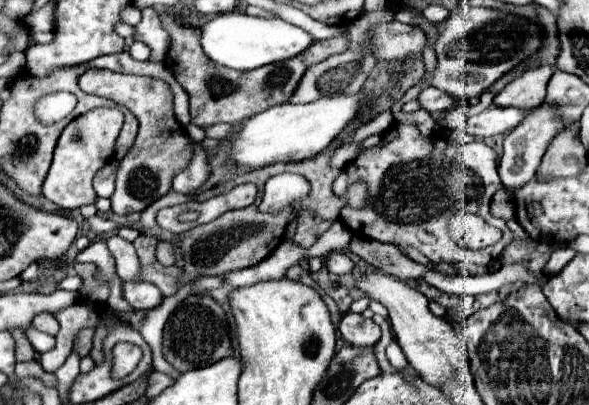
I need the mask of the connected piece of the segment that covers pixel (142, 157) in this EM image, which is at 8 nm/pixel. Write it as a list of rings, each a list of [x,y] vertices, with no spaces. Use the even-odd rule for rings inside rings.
[[[88,70],[78,84],[84,92],[106,96],[116,104],[128,108],[138,118],[140,130],[138,130],[136,142],[118,164],[116,190],[110,200],[112,200],[112,210],[116,214],[142,212],[154,200],[170,192],[172,176],[178,170],[184,170],[188,166],[194,146],[200,146],[200,144],[194,142],[178,124],[174,116],[174,104],[172,104],[174,94],[170,86],[166,86],[166,82],[162,80],[134,76],[134,74],[116,74],[110,70]]]

